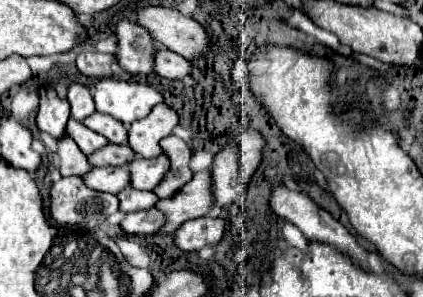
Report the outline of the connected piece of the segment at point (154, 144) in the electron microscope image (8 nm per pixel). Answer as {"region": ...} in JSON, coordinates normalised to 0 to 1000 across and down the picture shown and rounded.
{"region":[[[392,347],[369,354],[359,380],[350,380],[340,401],[326,401],[307,421],[303,488],[326,529],[364,535],[383,522],[374,488],[378,468],[402,455],[416,421],[421,421],[416,374],[402,367]]]}

